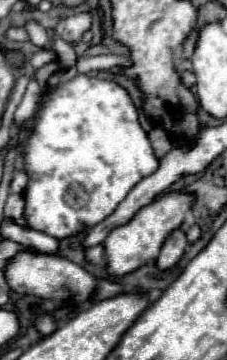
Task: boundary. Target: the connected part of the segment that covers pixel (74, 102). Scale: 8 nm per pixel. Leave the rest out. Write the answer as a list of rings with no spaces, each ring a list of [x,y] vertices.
[[[79,73],[73,79],[55,85],[47,101],[39,103],[35,115],[23,121],[21,129],[31,129],[29,137],[23,141],[25,171],[29,175],[29,183],[23,193],[23,219],[29,229],[43,231],[55,239],[69,239],[83,229],[101,223],[143,177],[155,173],[159,167],[159,159],[155,157],[149,137],[139,123],[137,107],[133,105],[127,89],[107,79]]]

